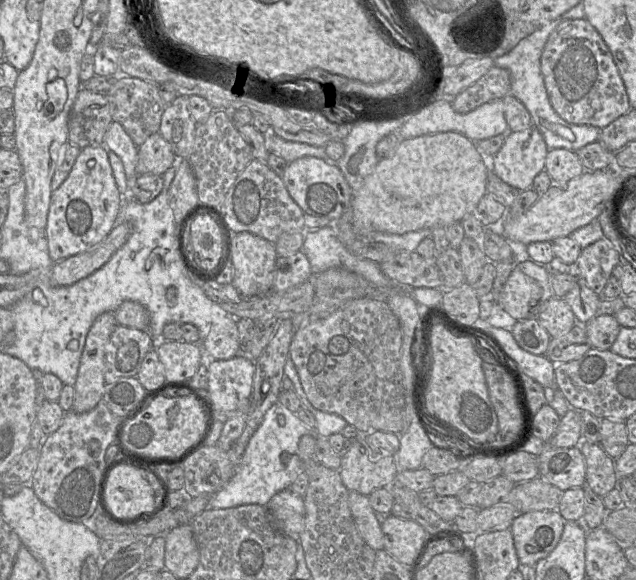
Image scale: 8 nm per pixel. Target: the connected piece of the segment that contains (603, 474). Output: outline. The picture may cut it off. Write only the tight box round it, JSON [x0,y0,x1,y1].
[578,442,617,497]

